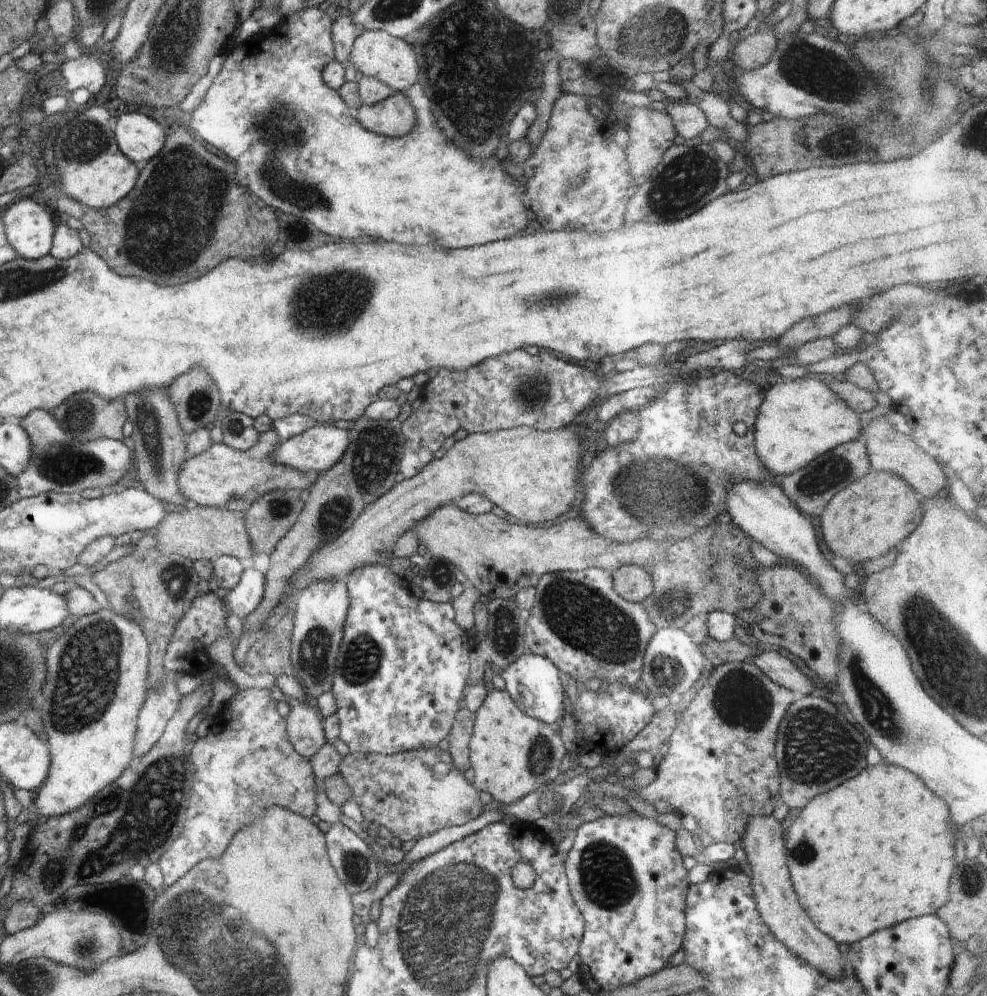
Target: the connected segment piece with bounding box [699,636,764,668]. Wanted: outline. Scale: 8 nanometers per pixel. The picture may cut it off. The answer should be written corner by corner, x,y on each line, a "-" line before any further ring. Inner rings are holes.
710,636
704,638
704,642
699,647
710,668
727,662
753,660
764,649
764,647
760,647
757,650
734,638
729,641
718,641

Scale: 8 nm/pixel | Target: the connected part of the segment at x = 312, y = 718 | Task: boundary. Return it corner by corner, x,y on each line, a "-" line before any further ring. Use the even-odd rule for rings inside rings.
289,698
286,701
290,707
286,717
286,736
298,754
310,760
328,741
320,712
308,704
308,698
305,699

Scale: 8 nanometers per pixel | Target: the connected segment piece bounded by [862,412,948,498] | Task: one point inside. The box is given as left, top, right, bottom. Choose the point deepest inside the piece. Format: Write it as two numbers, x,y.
889,450

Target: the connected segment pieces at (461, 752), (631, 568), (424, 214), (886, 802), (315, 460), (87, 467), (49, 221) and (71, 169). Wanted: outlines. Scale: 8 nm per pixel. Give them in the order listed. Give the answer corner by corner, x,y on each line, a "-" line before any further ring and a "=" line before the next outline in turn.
460,708
456,712
455,722
449,734
448,752
454,760
454,766
462,773
471,767
469,759
469,742
474,730
474,722
476,722
476,713
470,712
468,708
=
624,565
612,572
614,590
622,598
633,603
642,603
653,591
653,582
649,568
636,565
=
324,7
308,8
304,12
294,12
290,16
282,19
282,22
274,28
261,32
258,36
246,40
242,46
234,43
230,47
230,52
226,54
226,60
222,64
222,70
218,76
212,80
208,92
204,94
202,103
198,104
192,112
186,114
184,125
192,132
196,138
211,144
222,150
228,158
232,158
238,166
236,180
250,189
256,196
265,202
274,211
282,210
298,218
310,220
322,234
331,234
336,238
360,238
360,236
370,236
370,238
382,238
382,240
394,240
400,244
436,244
444,248
464,248
464,246
476,246
484,242
494,242
502,238
512,238
516,236
526,224
528,224
528,214
531,211
526,210
522,198
524,196
524,184
516,182
510,174
502,172
500,164
496,160
486,160
486,162
474,162
464,150
458,154
458,146
446,138
434,122
434,116
430,114
428,98
417,82
408,90
403,91
406,94
408,102
414,106
416,114
416,128
406,134
406,136
397,136
396,138
379,135
366,130
354,117
349,106
342,100
337,90
332,90
322,78
322,71
326,65
335,61
334,44
332,42
331,28
333,20
326,13
=
882,764
882,766
866,766
858,776
850,778
848,782
836,786
834,790
826,792
826,794
818,794
814,796
796,816
796,820
792,822
788,836
785,837
786,864
790,872
790,878
794,882
794,888
800,890
802,894
810,892
814,896
798,896
800,904
804,910
808,910
814,926
818,926
818,930
824,934
828,934
830,938
837,944
849,944
861,941
868,934
876,932
876,930
884,930
888,926
894,926
898,922
904,922
908,918
916,918
922,915
936,914
937,910
944,906
950,900
950,876
954,872
955,848
959,830
954,826
950,811
946,802
942,798
938,798
936,794
932,794
914,774
910,774
904,768
898,766
890,766
890,764
=
332,424
316,425
312,428
304,430
288,440
281,441
278,446
274,448
272,452
272,460
280,466
288,466
292,470
298,470
298,472
318,472
322,473
329,468
332,468
336,464
350,444
348,438
347,429
342,429
338,426
332,426
=
34,410
28,418
19,421
33,441
33,458
17,476
21,498
38,496
45,492
81,493
86,489
110,491
133,467
133,453
122,441
102,437
90,442
67,441
61,423
46,410
=
26,197
8,204
1,217
5,219
5,234
18,257
38,260
52,254
58,228
53,208
46,210
42,201
=
95,104
84,112
78,112
66,124
57,127
56,144
62,145
62,160
66,164
60,175
60,181
56,182
60,187
58,194
64,194
70,199
77,199
78,202
85,203
90,208
109,209
116,205
122,198
128,196
136,185
137,178
140,176
140,165
130,162
125,154
122,154
121,147
117,145
117,139
112,133
114,125
108,110
102,105

